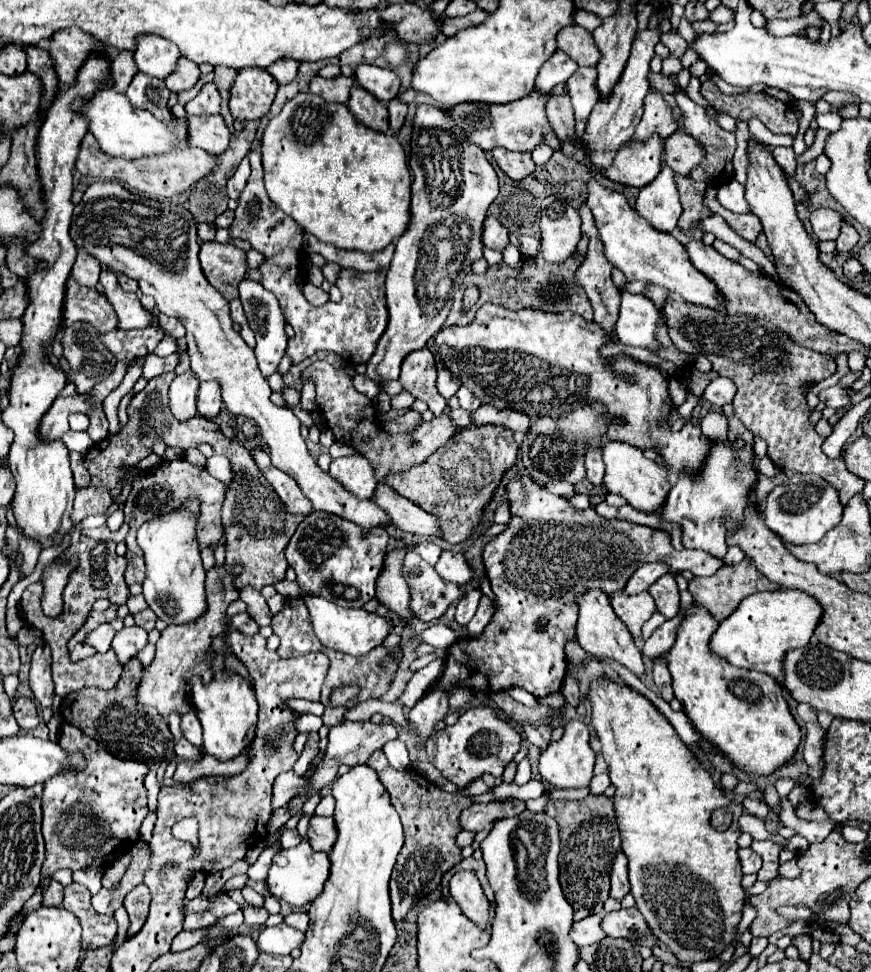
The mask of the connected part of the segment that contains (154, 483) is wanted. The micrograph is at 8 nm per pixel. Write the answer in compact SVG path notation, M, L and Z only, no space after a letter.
M184 458L174 460L174 462L162 462L156 468L152 468L150 472L146 472L140 480L134 482L132 492L126 500L124 506L124 514L126 514L126 524L130 526L130 532L126 536L126 546L128 546L128 572L126 572L126 584L142 584L146 578L146 566L144 566L144 556L142 550L136 544L136 532L138 528L148 522L154 516L162 516L166 512L172 512L176 508L180 508L180 504L184 506L188 498L198 498L200 500L200 516L196 522L196 536L198 536L198 544L200 550L208 548L208 546L216 546L218 540L222 538L222 524L220 524L220 510L222 510L222 502L224 502L224 492L226 486L216 480L214 476L208 474L208 470L204 468L196 468L192 464L188 464Z

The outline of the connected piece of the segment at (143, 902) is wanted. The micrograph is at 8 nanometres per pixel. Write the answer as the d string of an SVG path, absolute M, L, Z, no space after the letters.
M144 884L136 886L124 900L124 906L128 910L128 916L130 916L130 930L128 930L128 936L134 936L142 926L144 926L144 920L148 916L148 906L150 906L150 892Z

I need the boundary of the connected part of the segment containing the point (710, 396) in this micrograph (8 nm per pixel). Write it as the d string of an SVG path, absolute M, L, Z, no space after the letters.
M722 376L712 380L704 390L704 398L712 406L718 406L718 408L722 408L724 404L730 404L734 400L734 396L736 396L736 386L732 384L732 380L722 378Z

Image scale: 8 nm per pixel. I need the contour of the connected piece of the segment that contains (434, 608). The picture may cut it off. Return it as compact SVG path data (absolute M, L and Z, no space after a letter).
M408 552L404 558L404 578L408 580L412 592L412 612L416 612L416 618L424 622L440 618L460 596L460 590L454 582L440 578L434 566L414 552Z

